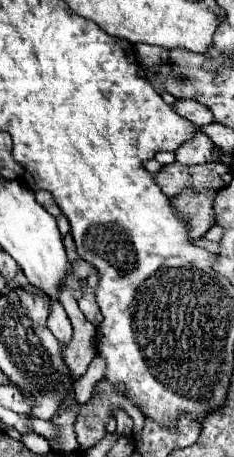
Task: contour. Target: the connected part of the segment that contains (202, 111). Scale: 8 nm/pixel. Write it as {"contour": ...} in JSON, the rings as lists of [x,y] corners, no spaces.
{"contour":[[[177,101],[173,107],[175,107],[175,111],[177,111],[179,115],[183,115],[185,119],[189,119],[189,121],[191,121],[193,125],[197,125],[197,127],[215,123],[213,113],[211,113],[205,105],[199,105],[199,103],[195,103],[195,101]]]}

